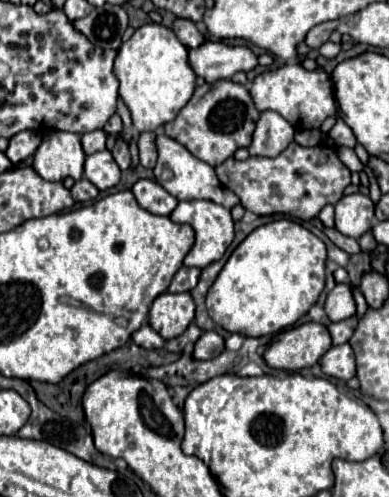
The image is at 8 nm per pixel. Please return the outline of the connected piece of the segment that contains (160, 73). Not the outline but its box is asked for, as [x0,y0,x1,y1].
[115,23,197,133]

